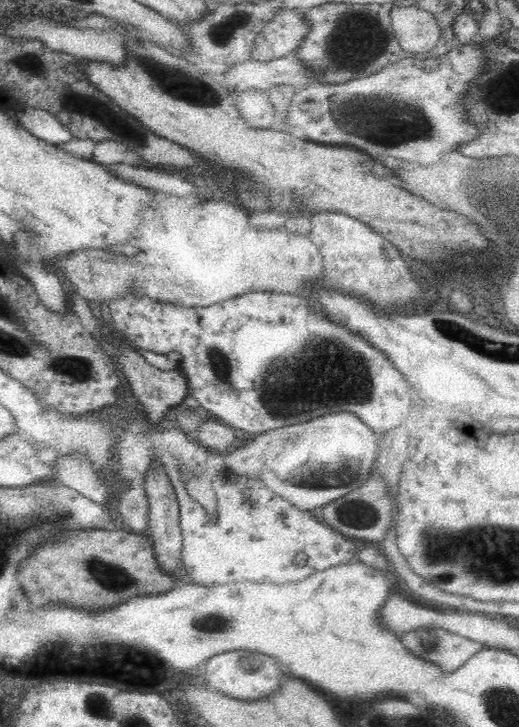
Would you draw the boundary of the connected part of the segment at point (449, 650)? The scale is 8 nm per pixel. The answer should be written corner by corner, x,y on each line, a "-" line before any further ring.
422,627
403,633
399,639
415,657
436,663
442,673
455,671
483,647
475,640
438,627

